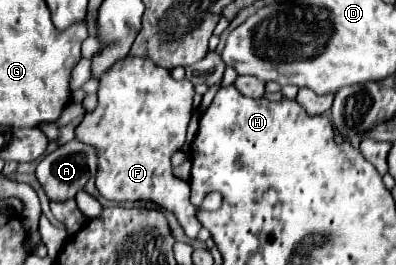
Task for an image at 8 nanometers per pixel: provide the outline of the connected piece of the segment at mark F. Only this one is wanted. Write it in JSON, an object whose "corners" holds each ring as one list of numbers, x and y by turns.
{"corners":[[123,57,107,73,103,73,99,83,99,105,85,113,81,125,75,129,75,137,87,145,93,145,99,155,99,171,97,171,97,189,105,199,127,203,127,201,153,201,155,205,171,211,179,225,183,227,189,239,195,239,201,223,195,217,195,207,189,201,191,189,189,183,177,179,171,173,171,155,181,149,185,143,185,133,189,125,189,117,193,111,193,83,189,79,175,81,171,73,143,57]]}

